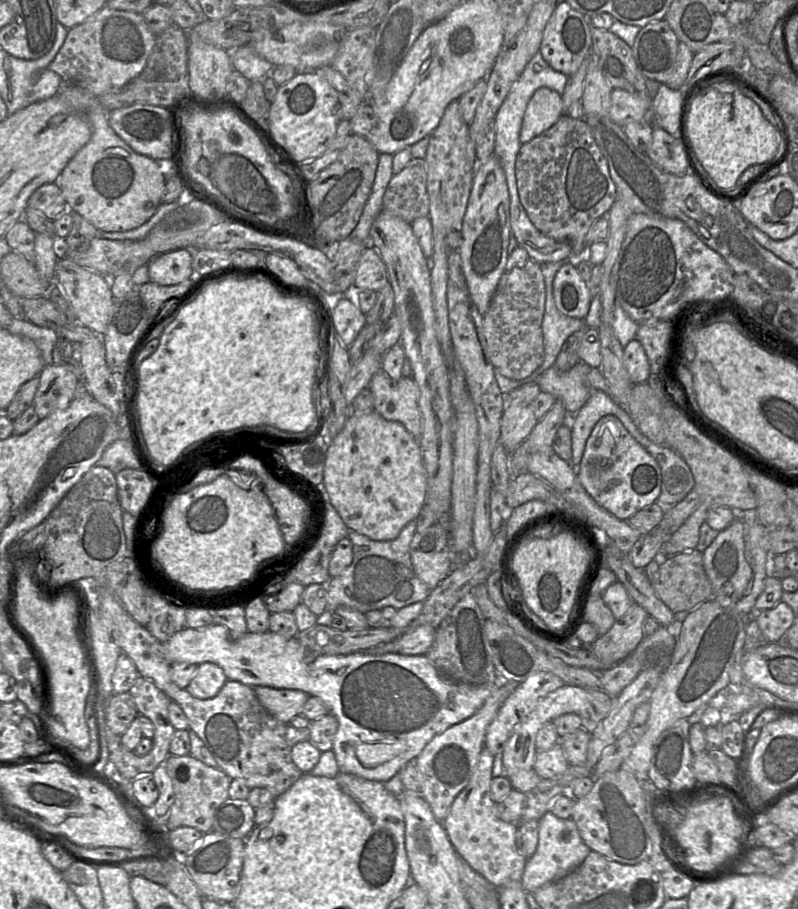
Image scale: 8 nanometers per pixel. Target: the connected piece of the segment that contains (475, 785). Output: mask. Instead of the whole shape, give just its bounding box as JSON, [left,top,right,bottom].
[442,747,528,888]

